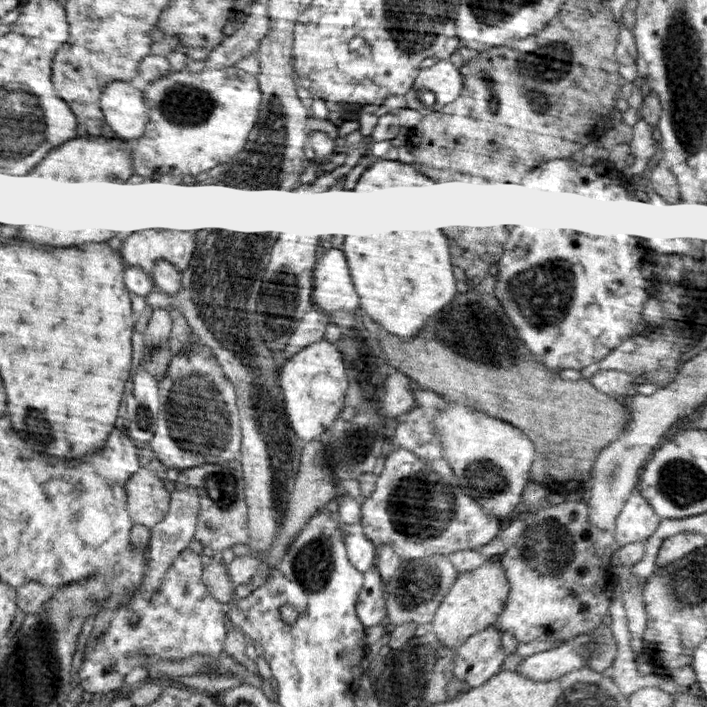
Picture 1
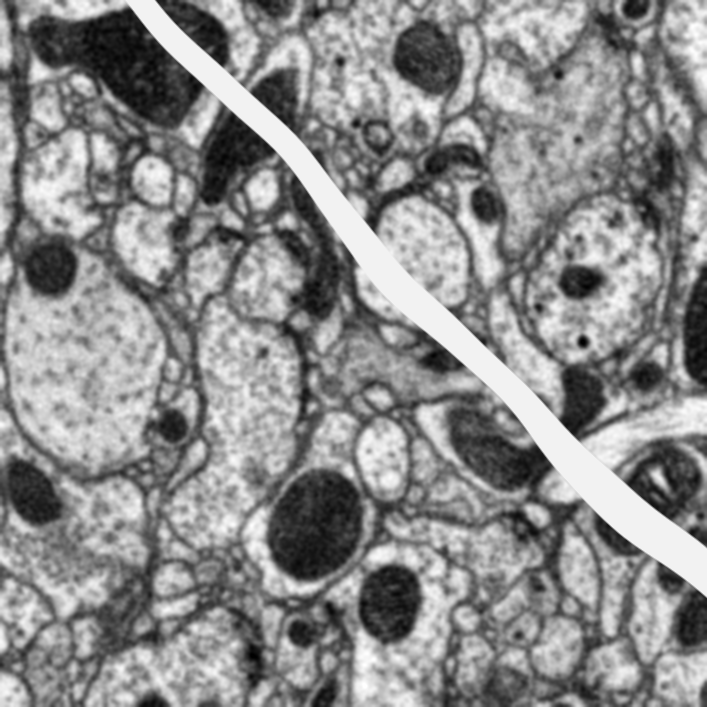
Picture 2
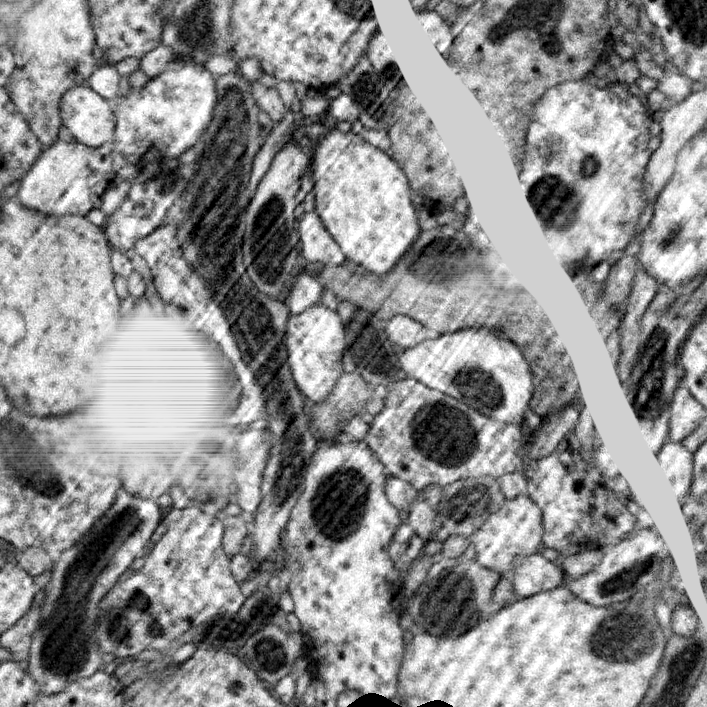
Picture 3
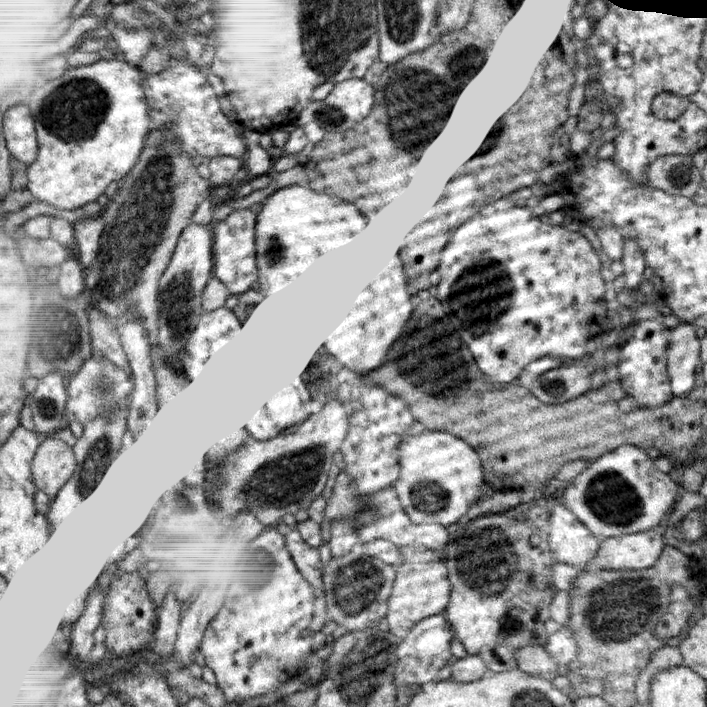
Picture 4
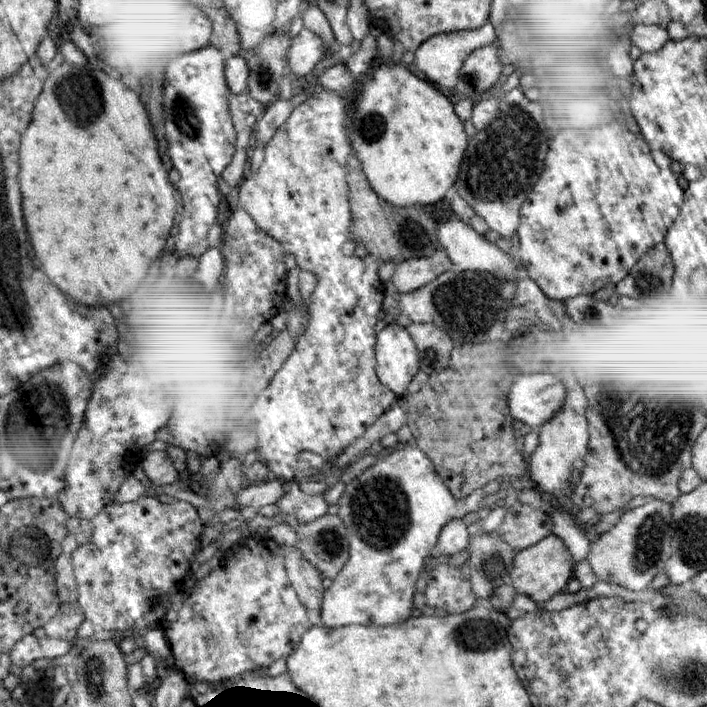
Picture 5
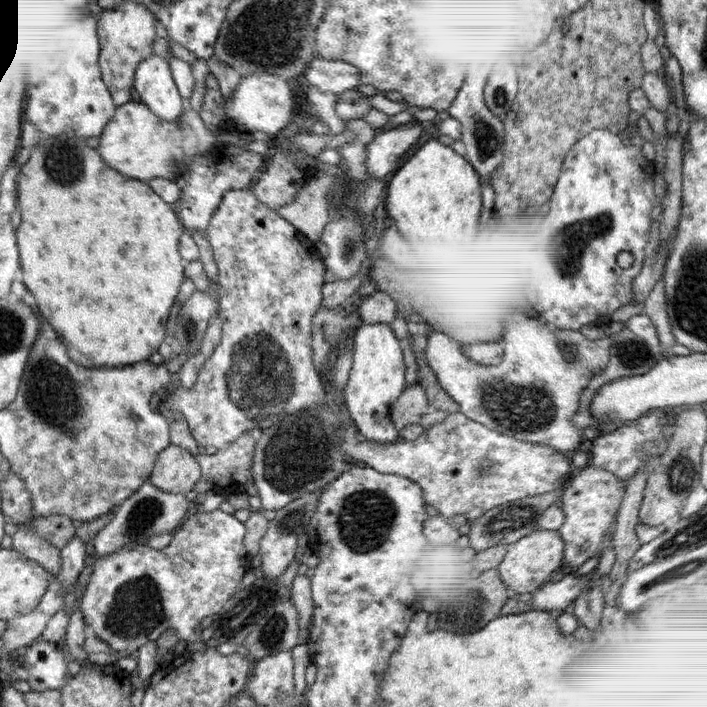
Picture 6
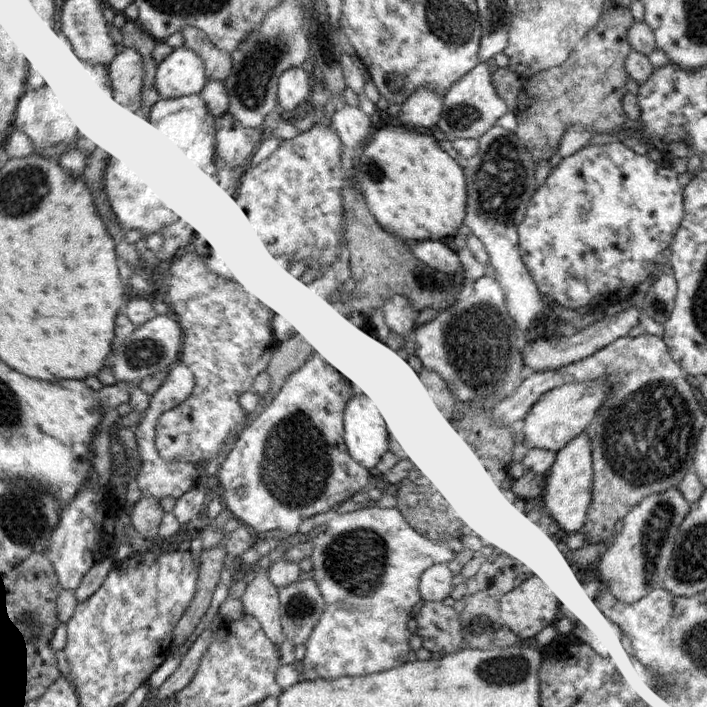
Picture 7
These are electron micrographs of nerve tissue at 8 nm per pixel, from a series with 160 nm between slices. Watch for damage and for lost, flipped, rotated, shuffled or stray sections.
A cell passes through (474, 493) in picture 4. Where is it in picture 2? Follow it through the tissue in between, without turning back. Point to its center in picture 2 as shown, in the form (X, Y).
(506, 467)

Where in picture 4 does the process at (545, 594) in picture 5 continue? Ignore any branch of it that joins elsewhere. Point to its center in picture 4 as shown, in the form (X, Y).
(420, 591)

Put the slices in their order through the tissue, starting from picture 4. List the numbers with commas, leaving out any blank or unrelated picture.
4, 1, 3, 6, 2, 7, 5

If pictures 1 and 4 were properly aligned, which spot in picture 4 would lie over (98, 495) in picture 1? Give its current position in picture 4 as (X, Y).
(0, 470)

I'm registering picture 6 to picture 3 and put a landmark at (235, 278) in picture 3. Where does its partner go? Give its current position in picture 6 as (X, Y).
(303, 273)

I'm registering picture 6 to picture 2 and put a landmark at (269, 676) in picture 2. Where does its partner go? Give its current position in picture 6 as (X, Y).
(249, 577)

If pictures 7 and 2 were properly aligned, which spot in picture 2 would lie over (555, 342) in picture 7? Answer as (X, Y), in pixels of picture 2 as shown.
(563, 397)

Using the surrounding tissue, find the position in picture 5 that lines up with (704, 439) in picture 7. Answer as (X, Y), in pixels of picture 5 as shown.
(694, 436)

